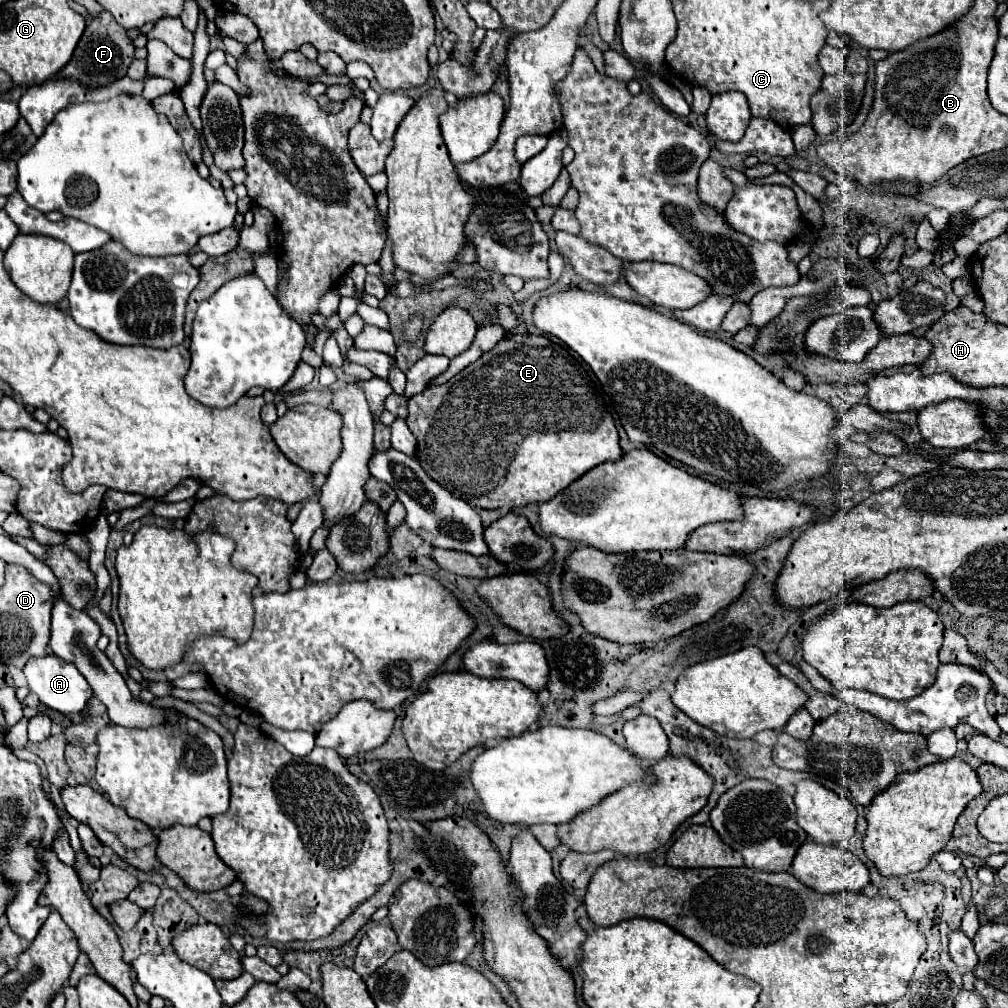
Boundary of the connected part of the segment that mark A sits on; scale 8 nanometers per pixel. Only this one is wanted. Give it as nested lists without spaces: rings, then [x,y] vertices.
[[[48,654],[44,658],[32,658],[28,666],[24,666],[24,674],[28,680],[30,692],[34,692],[42,704],[50,706],[52,710],[58,710],[62,714],[78,714],[86,708],[88,700],[92,698],[92,688],[88,686],[86,678],[76,670],[76,666],[56,658],[54,654]]]

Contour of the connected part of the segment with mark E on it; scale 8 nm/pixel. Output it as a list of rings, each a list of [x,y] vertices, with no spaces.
[[[506,334],[492,350],[484,352],[476,362],[466,366],[462,372],[458,372],[446,384],[426,388],[424,392],[410,398],[408,410],[410,410],[410,416],[408,416],[406,424],[412,430],[412,434],[416,434],[416,438],[418,438],[418,452],[416,452],[418,462],[424,466],[424,470],[428,472],[430,478],[434,478],[440,486],[444,486],[452,494],[462,496],[474,508],[484,508],[484,510],[494,510],[494,508],[504,508],[504,506],[506,508],[522,508],[526,504],[540,504],[540,502],[552,500],[560,490],[568,488],[574,480],[578,480],[582,474],[586,474],[594,466],[622,456],[614,418],[604,408],[600,384],[598,384],[598,378],[594,376],[592,368],[582,358],[578,358],[578,354],[574,350],[570,350],[568,346],[558,344],[546,336]]]

